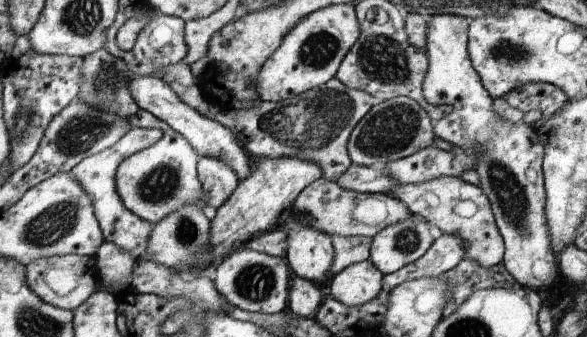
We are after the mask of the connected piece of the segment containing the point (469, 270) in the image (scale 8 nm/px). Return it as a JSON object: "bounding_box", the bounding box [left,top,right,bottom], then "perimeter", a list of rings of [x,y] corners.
{"bounding_box":[444,259,513,316],"perimeter":[[[464,259],[464,262],[445,273],[451,288],[451,300],[444,308],[444,316],[452,316],[458,307],[456,303],[466,302],[476,290],[504,288],[513,278],[503,264],[492,268],[482,268],[478,262]]]}

